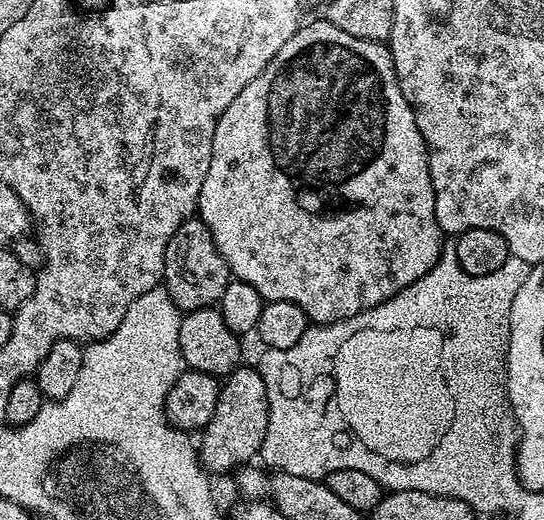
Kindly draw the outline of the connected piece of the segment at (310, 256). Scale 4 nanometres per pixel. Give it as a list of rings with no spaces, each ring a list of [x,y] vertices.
[[[326,21],[309,23],[300,26],[299,32],[281,45],[281,53],[277,53],[262,73],[253,77],[253,81],[233,97],[229,109],[221,113],[221,121],[217,121],[217,129],[213,133],[213,157],[209,161],[209,173],[205,173],[205,181],[201,185],[197,215],[209,233],[213,233],[213,241],[221,257],[225,257],[234,278],[253,285],[253,289],[257,289],[268,303],[287,301],[300,306],[312,324],[322,325],[340,323],[342,319],[373,309],[401,293],[401,289],[413,285],[413,281],[425,277],[425,273],[429,273],[439,260],[445,233],[439,228],[435,216],[427,146],[421,137],[421,129],[417,129],[413,109],[399,88],[390,50],[383,43],[349,37],[349,33]]]

